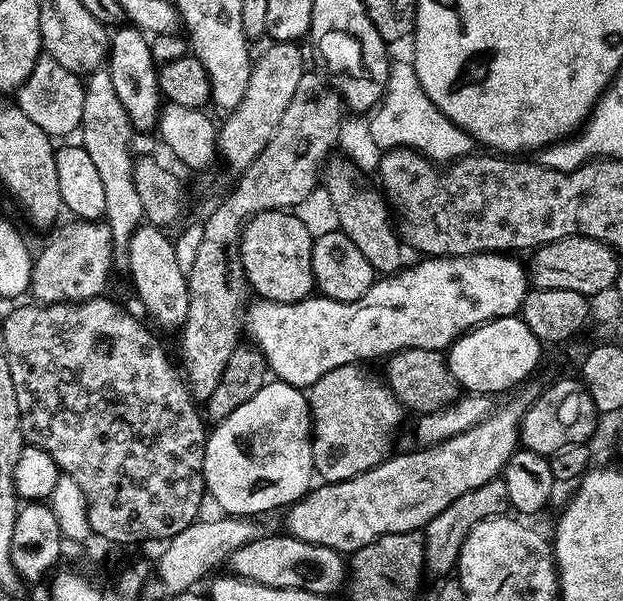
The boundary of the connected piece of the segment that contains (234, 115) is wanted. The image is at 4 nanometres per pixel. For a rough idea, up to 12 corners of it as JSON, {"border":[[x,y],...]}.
{"border":[[297,42],[256,55],[243,100],[217,131],[246,170],[275,136],[307,72]]}

